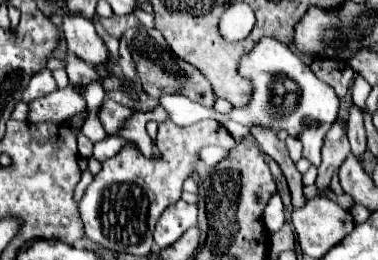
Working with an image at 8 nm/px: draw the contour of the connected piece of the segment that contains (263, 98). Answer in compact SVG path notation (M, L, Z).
M263 38L247 56L241 58L239 74L253 82L253 98L245 108L221 114L214 109L194 103L181 94L163 96L159 104L167 110L169 118L179 126L188 126L197 120L213 119L221 124L235 120L243 126L257 124L281 130L281 120L293 120L293 124L289 124L289 134L298 136L303 146L303 157L308 158L313 166L319 167L325 134L337 120L339 112L339 98L335 90L329 84L321 82L311 72L311 68L295 52L291 52L287 44L281 44L273 38Z

